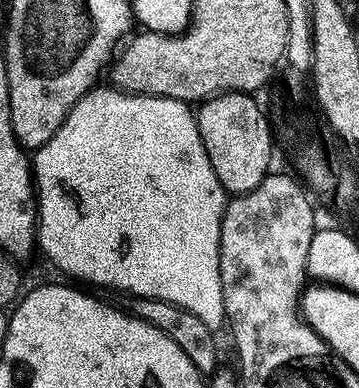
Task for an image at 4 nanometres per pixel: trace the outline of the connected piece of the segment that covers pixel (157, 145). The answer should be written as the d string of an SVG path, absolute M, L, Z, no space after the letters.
M99 85L81 96L71 107L71 112L63 118L63 124L57 129L57 133L53 133L53 137L49 137L49 141L41 148L38 148L33 155L33 174L35 176L35 190L39 201L39 221L37 224L37 247L41 252L47 254L47 259L55 267L60 267L67 275L72 275L80 284L92 283L95 287L112 287L115 291L123 291L127 295L140 295L142 299L156 299L157 301L169 301L173 305L177 305L186 311L197 313L197 317L201 317L201 321L205 321L205 325L209 325L212 329L222 328L225 323L223 314L223 298L221 297L221 269L219 268L219 246L221 245L221 217L223 210L227 207L229 198L224 191L221 181L217 181L217 173L213 173L213 165L209 165L209 157L205 153L205 145L201 141L201 133L195 124L196 112L192 110L188 104L177 101L176 99L166 99L165 97L157 97L156 95L132 95L123 89L112 89L107 85Z

